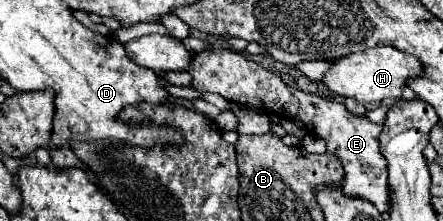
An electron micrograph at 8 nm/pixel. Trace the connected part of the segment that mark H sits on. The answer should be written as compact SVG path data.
M375 46L363 52L355 52L331 62L331 68L321 78L321 82L335 94L345 98L355 98L361 104L385 102L401 98L401 90L407 78L421 74L421 62L393 46Z

